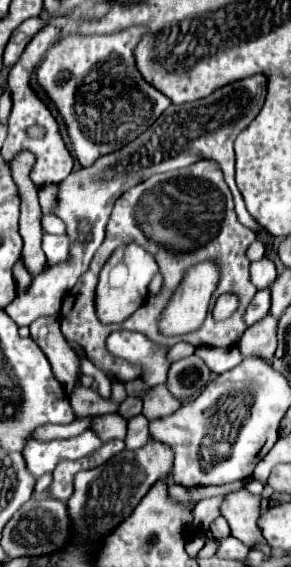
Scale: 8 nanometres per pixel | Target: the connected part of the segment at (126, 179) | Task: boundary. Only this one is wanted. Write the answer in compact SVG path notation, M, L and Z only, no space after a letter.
M253 74L243 80L231 82L211 96L187 102L181 106L171 104L155 124L143 132L137 140L121 148L119 152L107 154L99 158L91 168L81 168L75 174L69 174L61 182L59 190L59 204L55 214L67 224L67 236L71 238L71 260L67 264L48 266L48 268L35 276L33 284L29 286L29 324L39 316L59 316L61 302L65 294L77 284L83 272L87 272L93 254L105 240L107 220L111 218L111 210L115 200L133 188L137 182L145 182L153 174L169 172L187 168L199 160L213 160L223 170L225 182L229 184L234 200L235 212L241 224L251 230L261 230L261 226L251 218L247 212L243 198L235 184L235 152L233 142L235 138L255 120L267 96L267 82L263 74Z

